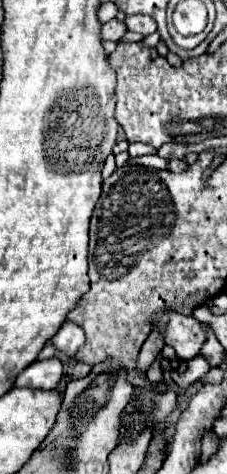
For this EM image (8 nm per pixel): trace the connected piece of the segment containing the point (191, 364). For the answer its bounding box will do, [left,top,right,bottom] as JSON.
[172,356,210,388]

